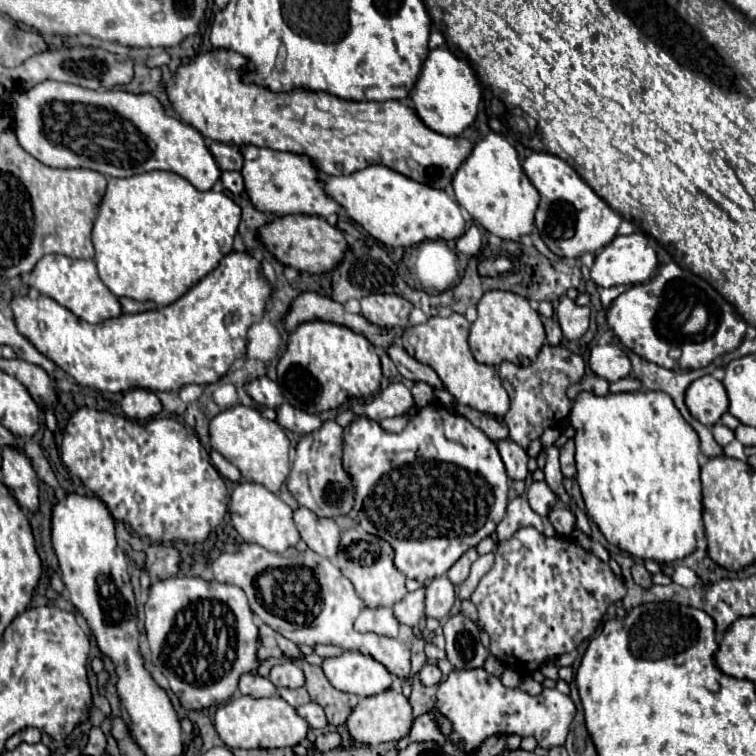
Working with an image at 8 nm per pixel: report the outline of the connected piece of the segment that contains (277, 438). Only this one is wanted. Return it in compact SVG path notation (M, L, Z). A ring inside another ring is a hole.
M238 404L222 410L210 422L210 444L216 452L220 452L228 462L232 462L242 472L242 480L262 484L274 494L280 490L280 486L290 474L288 436L284 434L282 426L278 426L274 420L262 418L256 408L246 408Z

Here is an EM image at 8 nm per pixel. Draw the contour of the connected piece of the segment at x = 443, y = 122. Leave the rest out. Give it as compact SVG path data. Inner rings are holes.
M434 48L430 50L428 58L422 64L418 82L414 84L410 92L412 108L416 110L418 118L434 132L442 136L458 136L464 128L468 128L478 112L480 102L480 86L478 80L468 66L468 62L456 58L446 48Z

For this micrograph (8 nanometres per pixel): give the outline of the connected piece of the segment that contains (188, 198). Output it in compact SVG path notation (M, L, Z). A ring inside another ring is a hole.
M144 172L130 178L110 178L100 204L100 214L92 228L96 248L94 262L102 282L118 298L152 300L168 306L186 294L198 280L210 274L218 262L232 252L232 242L240 224L240 208L222 192L200 192L186 178L174 172Z

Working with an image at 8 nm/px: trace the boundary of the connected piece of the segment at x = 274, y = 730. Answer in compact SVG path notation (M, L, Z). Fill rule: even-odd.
M236 696L216 710L216 732L224 740L228 748L286 748L296 746L306 738L308 724L302 720L296 710L284 702L280 696L270 698L252 698L252 696Z

